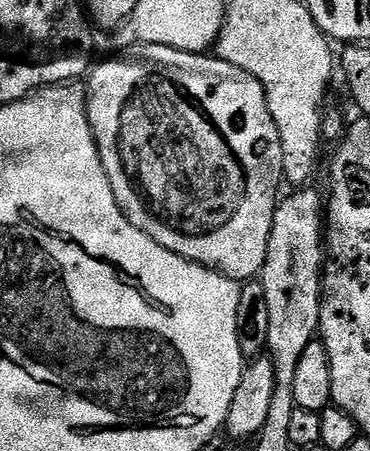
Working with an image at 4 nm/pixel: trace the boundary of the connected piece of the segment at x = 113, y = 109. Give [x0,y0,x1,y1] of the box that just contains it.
[86,44,284,281]

